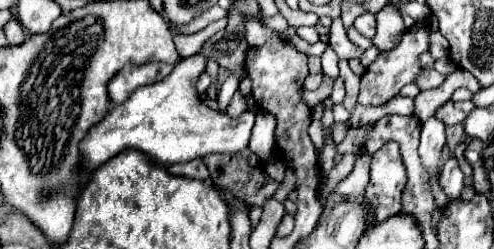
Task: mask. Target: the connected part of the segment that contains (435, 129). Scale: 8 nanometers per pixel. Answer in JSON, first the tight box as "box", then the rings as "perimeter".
{"box":[419,118,447,212],"perimeter":[[[429,118],[421,126],[421,144],[419,144],[419,158],[423,160],[423,168],[429,174],[429,186],[433,200],[441,212],[447,210],[447,194],[439,184],[439,164],[441,164],[441,150],[445,146],[445,126],[437,118]]]}

